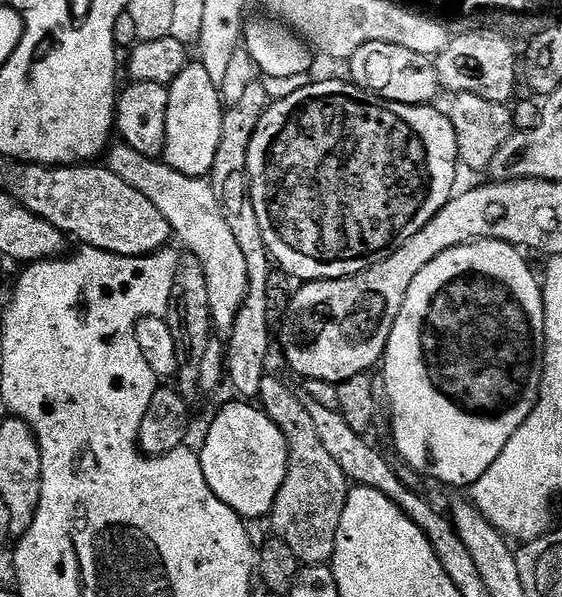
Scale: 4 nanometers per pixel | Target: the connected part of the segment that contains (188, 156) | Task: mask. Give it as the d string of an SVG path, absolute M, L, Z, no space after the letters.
M199 63L189 64L182 77L184 85L184 110L180 122L169 124L168 144L163 156L166 164L182 175L207 178L214 167L214 155L218 155L218 139L222 137L222 119L226 105L221 100L221 90L210 80L206 67Z

